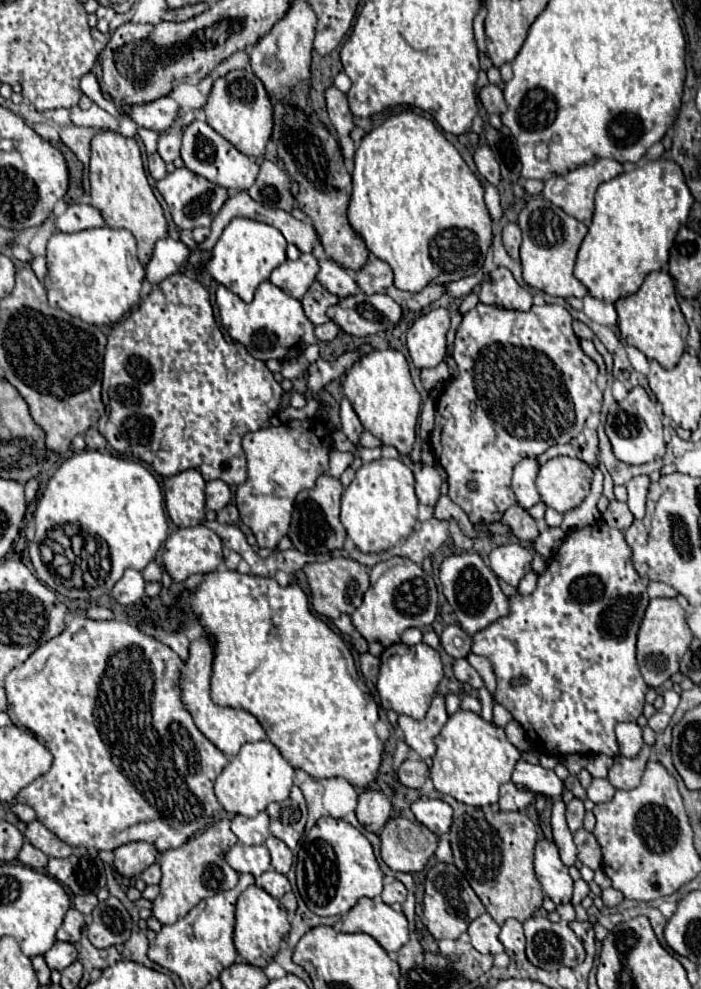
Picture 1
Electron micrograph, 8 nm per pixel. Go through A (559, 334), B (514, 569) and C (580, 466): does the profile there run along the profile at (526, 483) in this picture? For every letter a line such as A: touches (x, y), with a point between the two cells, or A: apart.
A: touches (512, 475)
B: apart
C: touches (536, 485)

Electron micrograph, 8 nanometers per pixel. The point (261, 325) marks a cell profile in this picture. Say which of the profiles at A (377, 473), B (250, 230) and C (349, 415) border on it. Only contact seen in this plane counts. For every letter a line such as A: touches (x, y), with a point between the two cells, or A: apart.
A: apart
B: touches (238, 295)
C: apart

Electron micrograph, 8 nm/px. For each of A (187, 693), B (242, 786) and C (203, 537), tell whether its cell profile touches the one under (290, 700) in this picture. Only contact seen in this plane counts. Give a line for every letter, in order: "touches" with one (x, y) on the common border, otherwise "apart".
A: touches (229, 706)
B: touches (281, 753)
C: touches (214, 570)

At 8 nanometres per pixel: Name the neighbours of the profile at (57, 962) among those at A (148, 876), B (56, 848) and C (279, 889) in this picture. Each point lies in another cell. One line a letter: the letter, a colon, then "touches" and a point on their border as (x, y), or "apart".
A: apart
B: apart
C: apart

